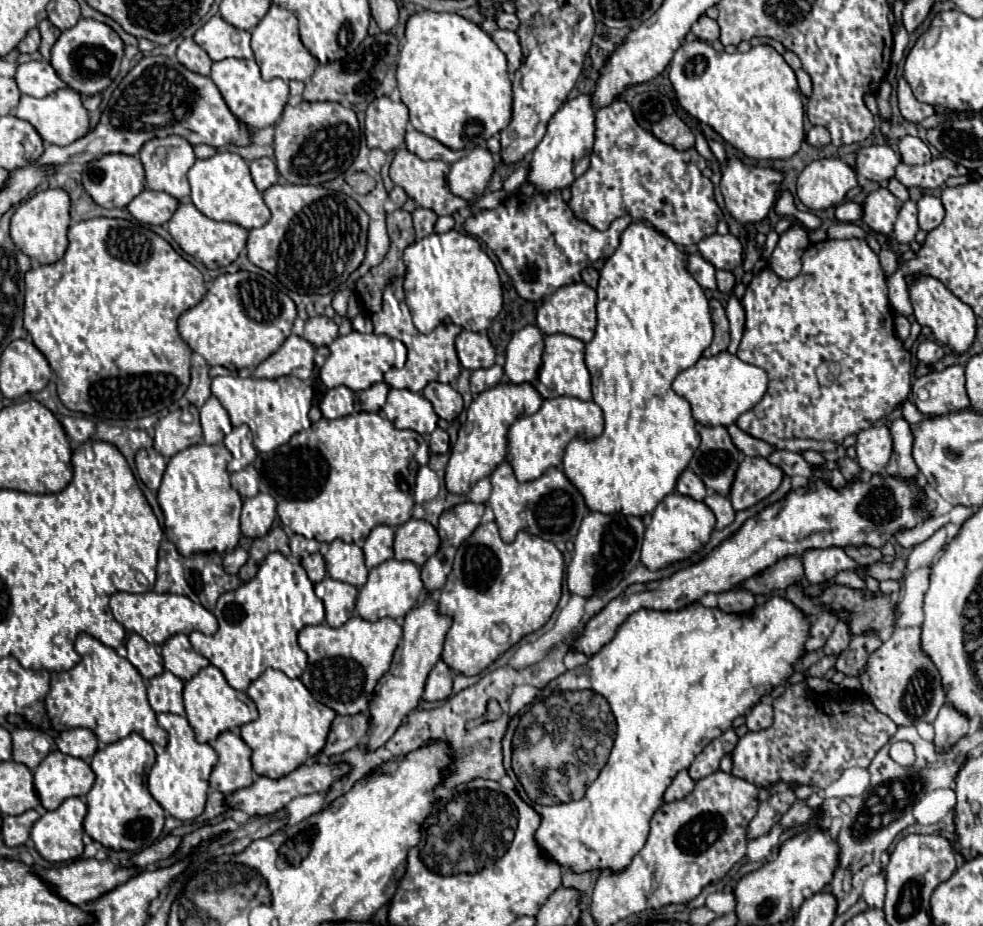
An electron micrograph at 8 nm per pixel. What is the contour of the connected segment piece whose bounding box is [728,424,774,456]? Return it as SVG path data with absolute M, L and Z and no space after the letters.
M736 424L728 426L728 432L730 432L730 438L736 444L736 448L740 452L744 452L746 456L768 456L770 452L774 452L774 448L770 444L766 444L766 442L762 442L758 438L752 438L750 434L742 432Z

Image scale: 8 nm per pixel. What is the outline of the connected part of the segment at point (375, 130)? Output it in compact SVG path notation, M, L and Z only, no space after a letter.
M388 96L374 100L372 104L368 104L366 126L364 126L368 148L380 148L384 152L396 150L404 142L406 124L408 124L408 110L406 110L406 106L402 102L392 102Z

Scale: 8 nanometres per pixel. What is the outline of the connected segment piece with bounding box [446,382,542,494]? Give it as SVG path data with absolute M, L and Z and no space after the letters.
M500 382L484 392L480 392L470 408L468 418L458 432L456 446L452 448L450 462L446 468L446 488L452 494L468 494L470 488L492 474L492 470L506 458L508 454L508 430L518 416L534 414L542 406L542 396L530 382L512 384Z

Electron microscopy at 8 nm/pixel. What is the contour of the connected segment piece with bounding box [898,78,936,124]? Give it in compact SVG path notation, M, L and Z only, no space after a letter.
M904 78L898 80L898 108L900 108L900 114L908 122L914 122L914 124L920 124L922 120L926 120L928 116L932 116L936 112L934 106L922 104L914 98L914 94L910 92L910 86Z

